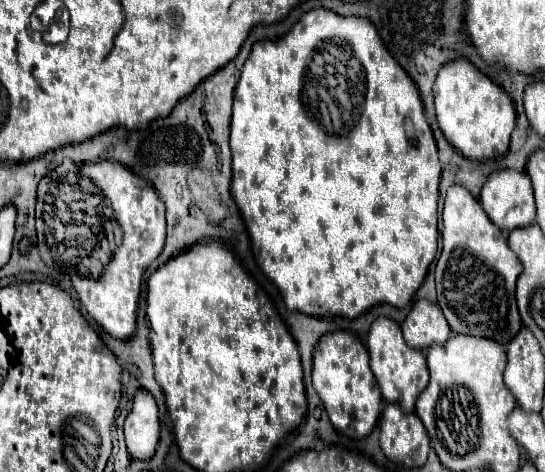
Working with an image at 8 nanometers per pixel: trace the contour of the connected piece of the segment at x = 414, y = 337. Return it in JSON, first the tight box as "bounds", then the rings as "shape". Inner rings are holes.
{"bounds":[402,299,452,351],"shape":[[[420,299],[414,303],[412,311],[404,319],[402,333],[404,333],[404,341],[410,347],[422,351],[434,343],[444,345],[452,331],[448,327],[440,307],[436,307],[434,303],[426,301],[426,299]]]}

